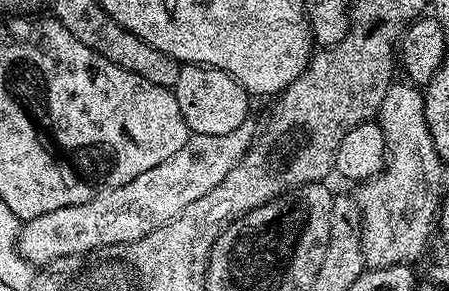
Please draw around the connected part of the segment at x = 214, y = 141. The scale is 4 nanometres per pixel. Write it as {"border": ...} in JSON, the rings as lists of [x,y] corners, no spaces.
{"border":[[[248,120],[240,124],[240,128],[233,132],[224,132],[224,136],[204,136],[203,134],[191,134],[189,140],[180,148],[180,152],[175,152],[173,156],[168,156],[164,164],[156,164],[156,168],[148,168],[148,172],[140,172],[136,180],[128,180],[128,184],[120,184],[120,188],[104,190],[97,194],[92,200],[84,204],[76,204],[68,208],[56,208],[56,212],[46,212],[44,216],[27,218],[21,223],[18,232],[18,250],[35,268],[41,268],[50,262],[60,260],[64,256],[73,254],[87,254],[90,250],[99,250],[112,244],[124,244],[132,240],[140,240],[140,236],[148,236],[156,228],[168,224],[188,204],[195,200],[200,200],[200,196],[208,196],[236,164],[240,164],[242,157],[250,151],[254,145],[256,137],[256,126],[254,130],[253,121]]]}

